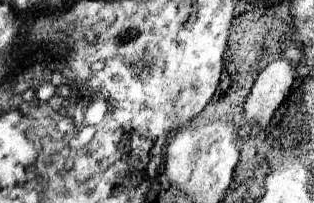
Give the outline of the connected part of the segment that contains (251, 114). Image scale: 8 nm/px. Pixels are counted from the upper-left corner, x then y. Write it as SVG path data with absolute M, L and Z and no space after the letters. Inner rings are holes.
M277 60L275 64L263 68L245 100L245 124L241 136L261 132L279 104L287 98L295 82L295 66L287 60Z

